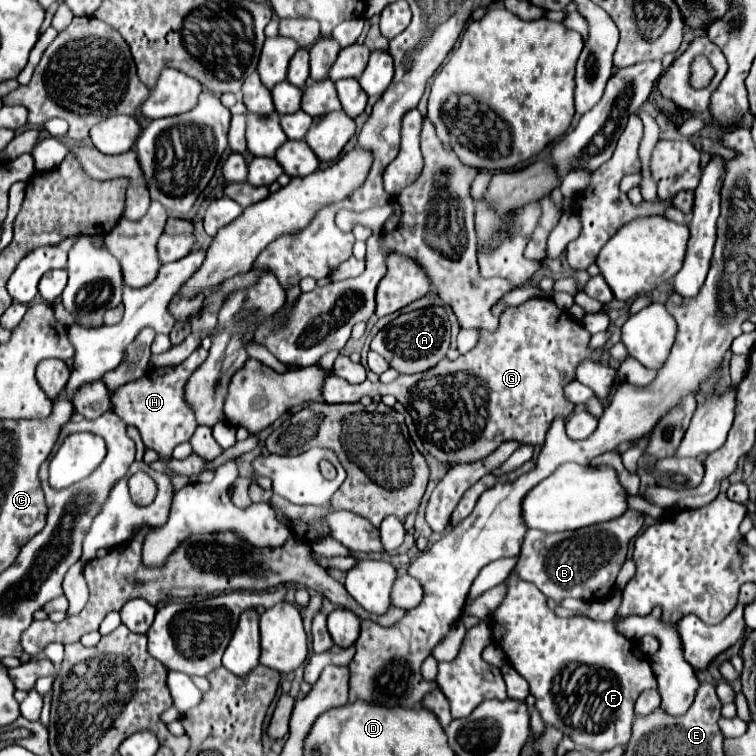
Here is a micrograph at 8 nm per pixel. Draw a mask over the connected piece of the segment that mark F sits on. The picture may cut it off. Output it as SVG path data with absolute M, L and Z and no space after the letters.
M516 576L506 578L506 588L506 598L492 614L494 644L502 648L514 670L528 682L542 720L562 728L562 732L576 744L594 748L598 752L626 744L634 720L634 704L640 692L646 688L656 688L656 678L652 674L648 656L642 654L634 640L628 640L616 630L616 622L598 622L586 616L560 618L548 608L546 596L534 588L534 584L526 584Z

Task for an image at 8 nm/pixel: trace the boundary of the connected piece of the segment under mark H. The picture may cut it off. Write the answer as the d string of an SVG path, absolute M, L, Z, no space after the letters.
M198 348L182 364L168 366L168 368L156 368L148 372L146 376L120 386L110 396L112 412L120 416L126 424L136 426L140 430L144 446L156 450L162 458L170 458L172 450L178 444L188 442L198 426L194 410L188 406L188 402L184 402L184 386L190 374L206 360L206 356L208 352L204 348Z

